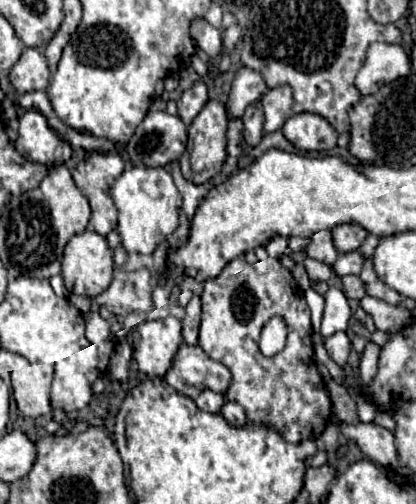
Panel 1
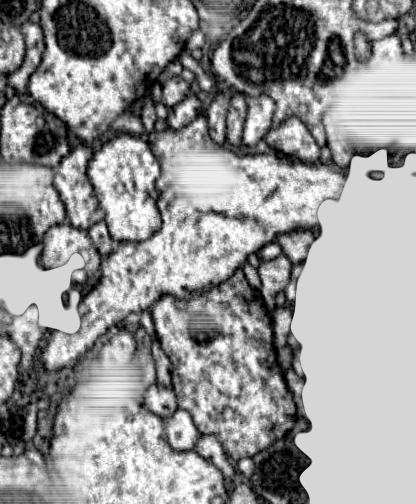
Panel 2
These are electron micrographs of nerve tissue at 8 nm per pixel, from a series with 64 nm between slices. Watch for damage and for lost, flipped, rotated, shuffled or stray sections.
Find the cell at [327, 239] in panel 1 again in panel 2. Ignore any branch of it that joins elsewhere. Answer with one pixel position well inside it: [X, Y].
[275, 275]

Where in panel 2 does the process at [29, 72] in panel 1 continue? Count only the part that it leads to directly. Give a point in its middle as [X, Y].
[9, 42]

